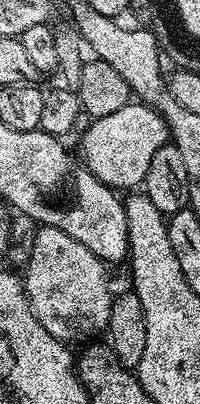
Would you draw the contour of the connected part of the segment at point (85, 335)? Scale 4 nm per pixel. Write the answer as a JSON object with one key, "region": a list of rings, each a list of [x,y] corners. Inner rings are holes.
{"region":[[[39,227],[31,254],[24,267],[26,297],[40,326],[63,342],[89,341],[105,333],[110,317],[112,291],[106,281],[107,265],[88,246],[80,246],[76,238],[68,238],[64,230]],[[90,336],[90,337],[89,337]]]}

